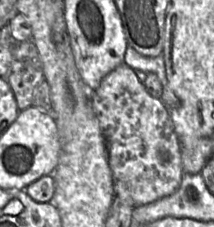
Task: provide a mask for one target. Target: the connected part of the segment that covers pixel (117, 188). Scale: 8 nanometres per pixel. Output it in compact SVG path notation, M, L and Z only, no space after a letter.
M121 64L92 91L91 103L105 140L115 196L133 208L173 194L184 175L181 144L167 108L152 97L134 70Z

